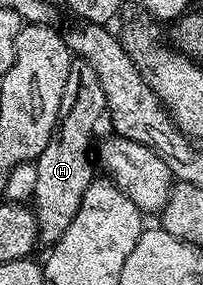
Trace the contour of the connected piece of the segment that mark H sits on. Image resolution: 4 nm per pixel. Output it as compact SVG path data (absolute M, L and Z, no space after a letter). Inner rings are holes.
M80 59L70 60L59 111L61 114L55 131L35 162L37 175L31 208L37 216L38 242L45 247L52 247L63 235L63 231L71 227L71 219L75 219L75 211L79 211L79 203L83 203L83 195L95 179L95 165L91 160L93 132L97 124L103 121L107 110L103 83L99 83L99 75L95 75L95 67L91 67L91 63Z

